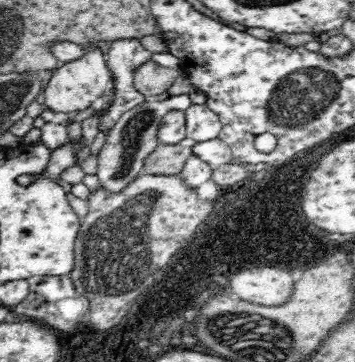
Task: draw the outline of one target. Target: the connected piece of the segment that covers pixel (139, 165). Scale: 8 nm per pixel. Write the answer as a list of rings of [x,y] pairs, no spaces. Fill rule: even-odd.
[[[188,94],[168,96],[165,99],[147,97],[143,104],[137,104],[132,110],[125,112],[107,134],[103,149],[97,156],[96,175],[101,186],[109,192],[123,191],[143,174],[143,160],[151,155],[159,146],[158,131],[165,115],[171,110],[187,111],[192,105]]]

